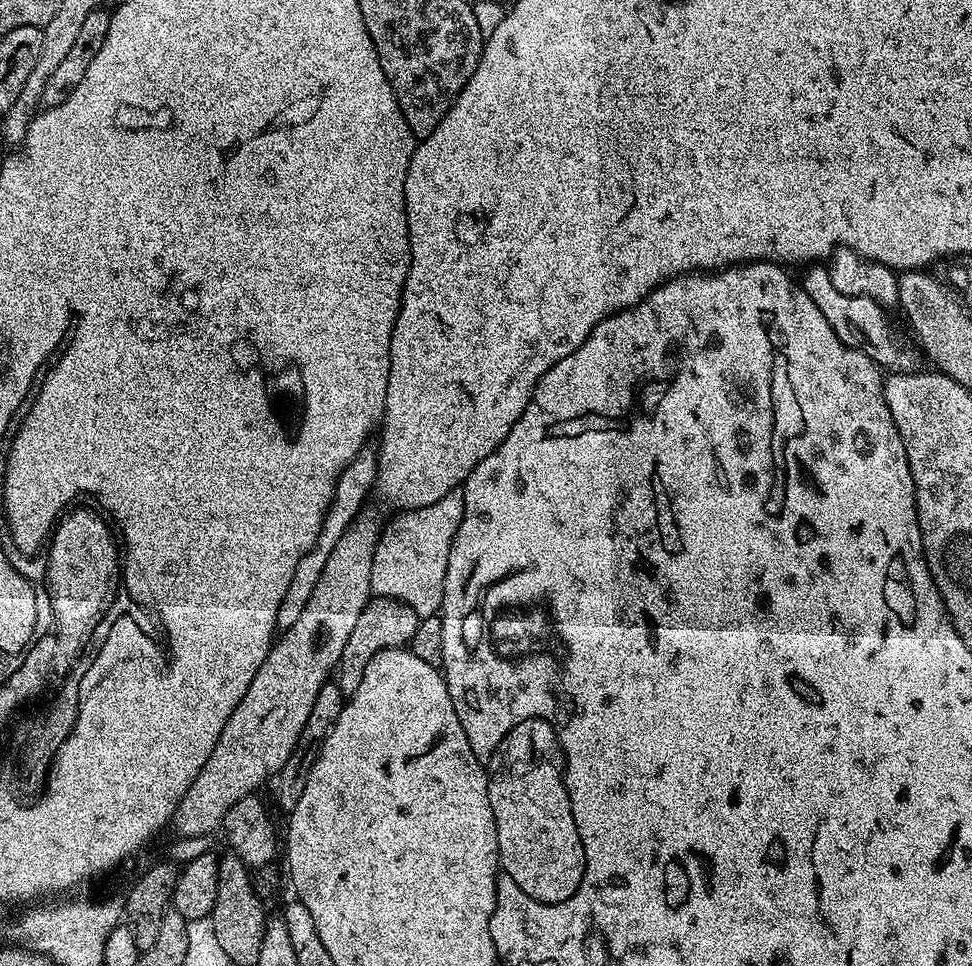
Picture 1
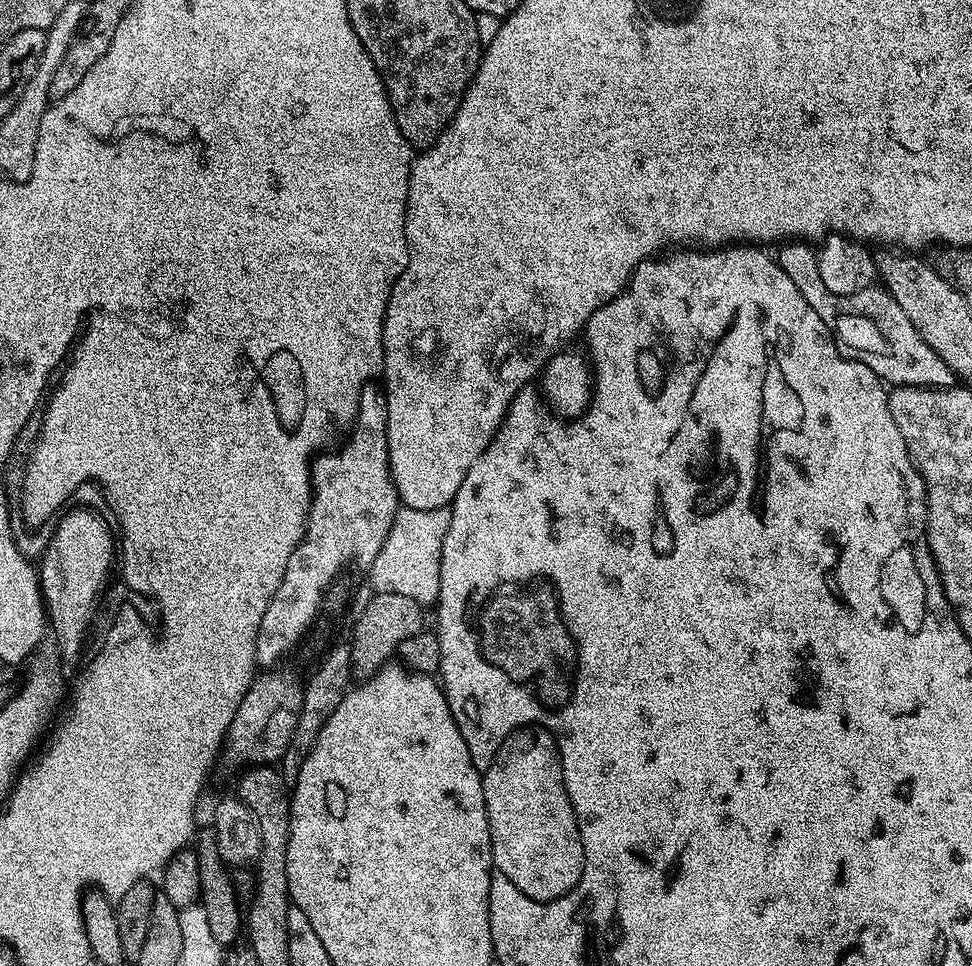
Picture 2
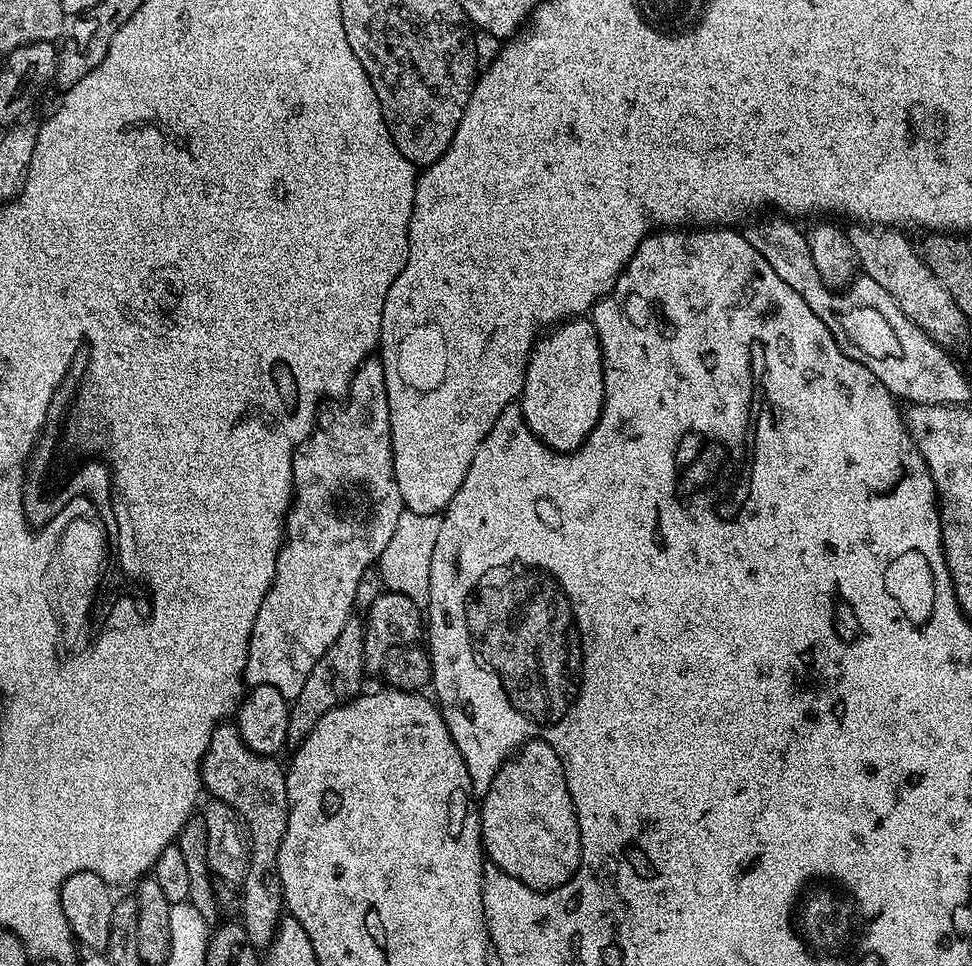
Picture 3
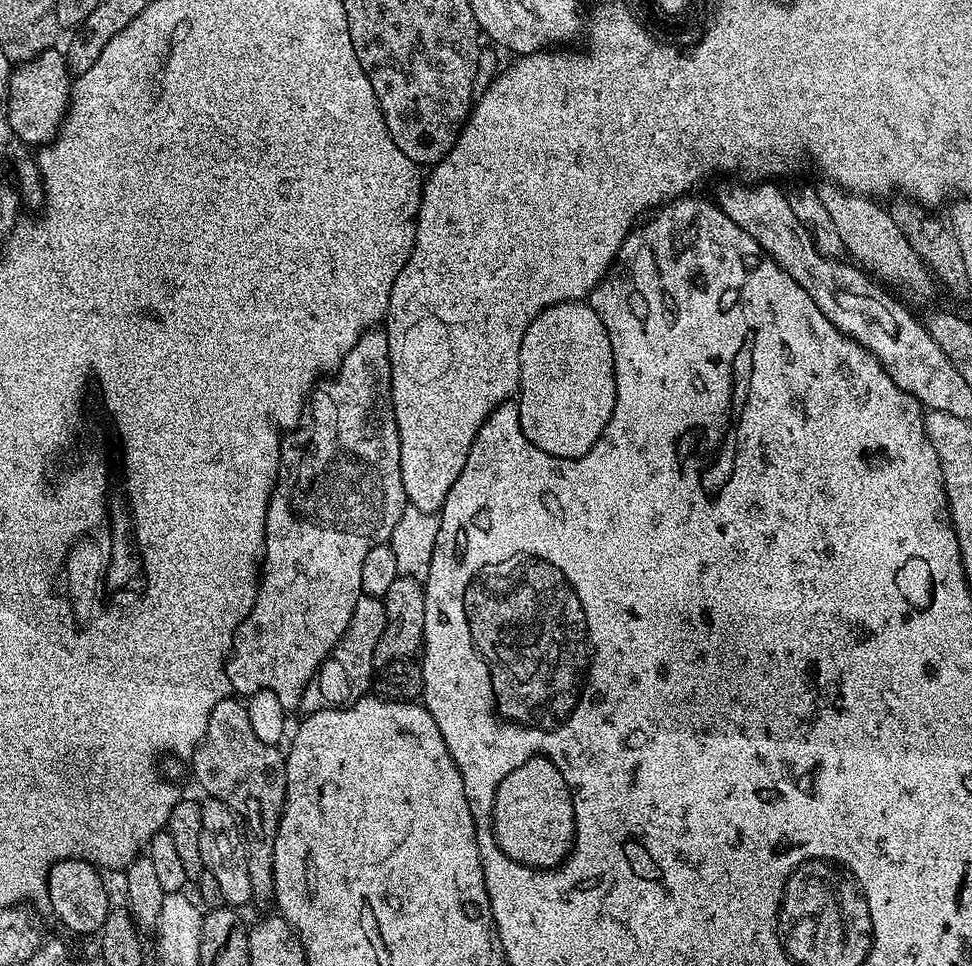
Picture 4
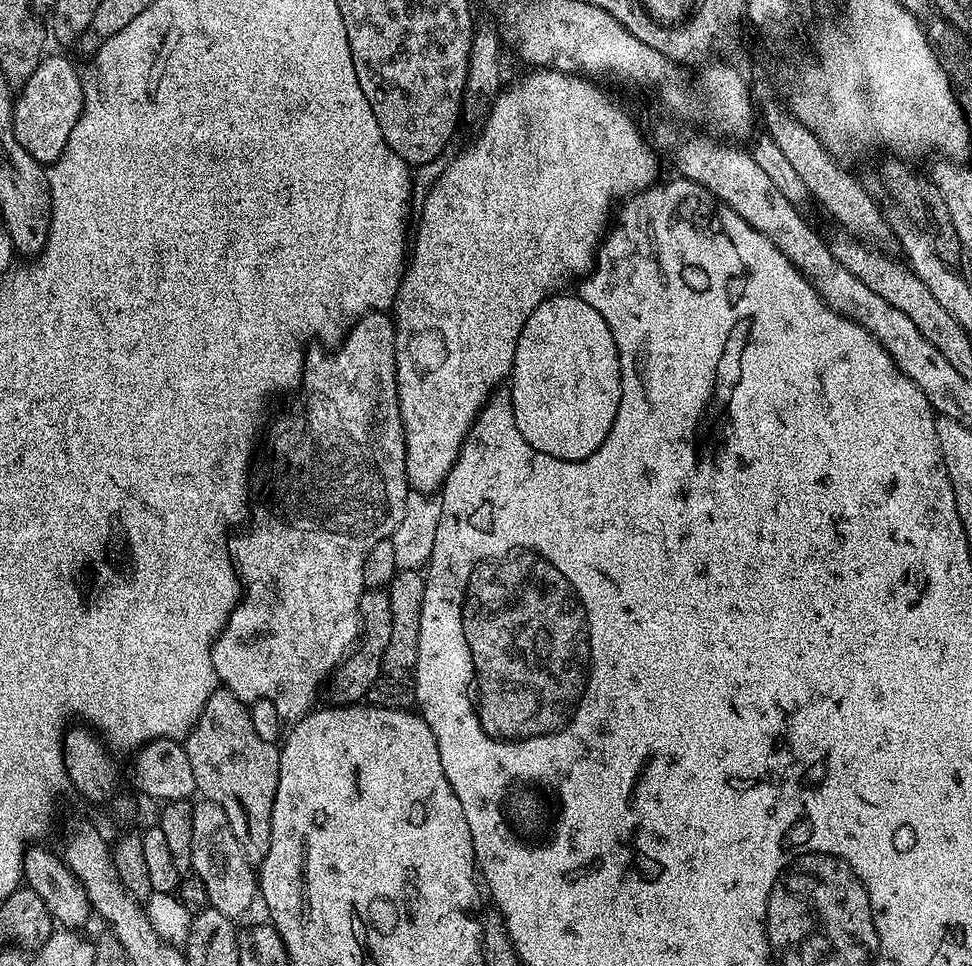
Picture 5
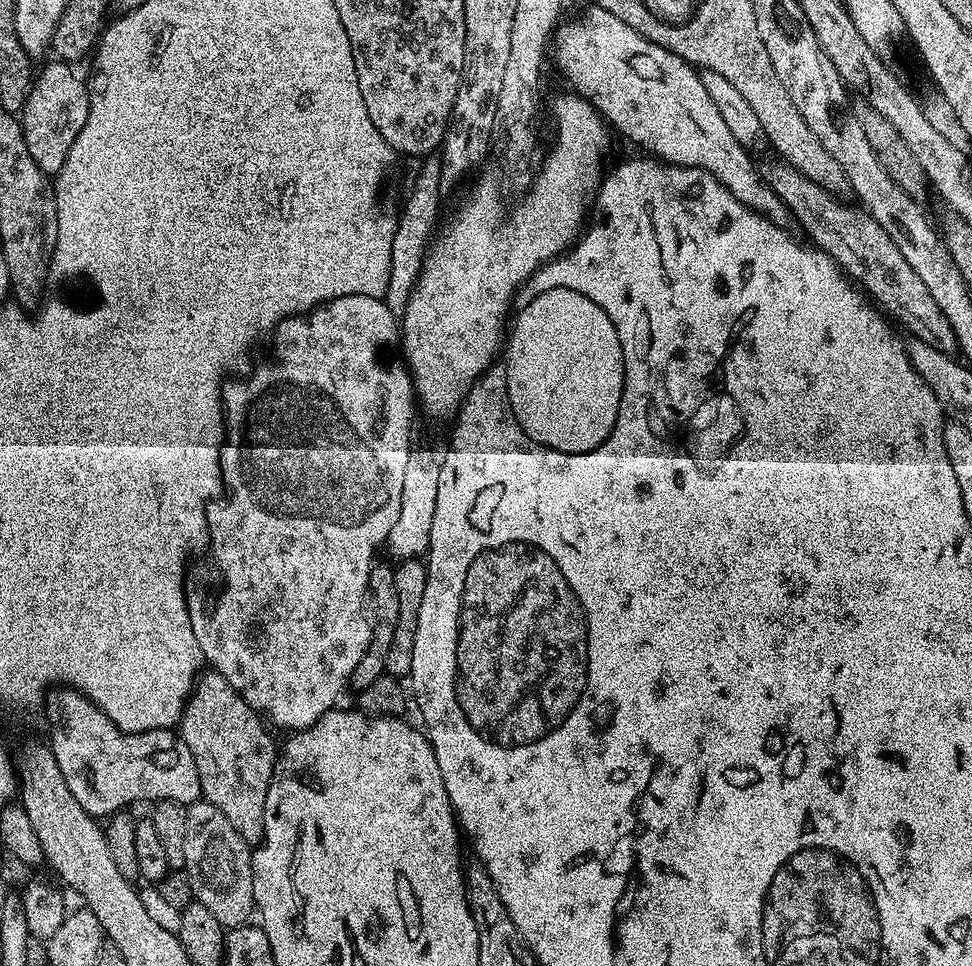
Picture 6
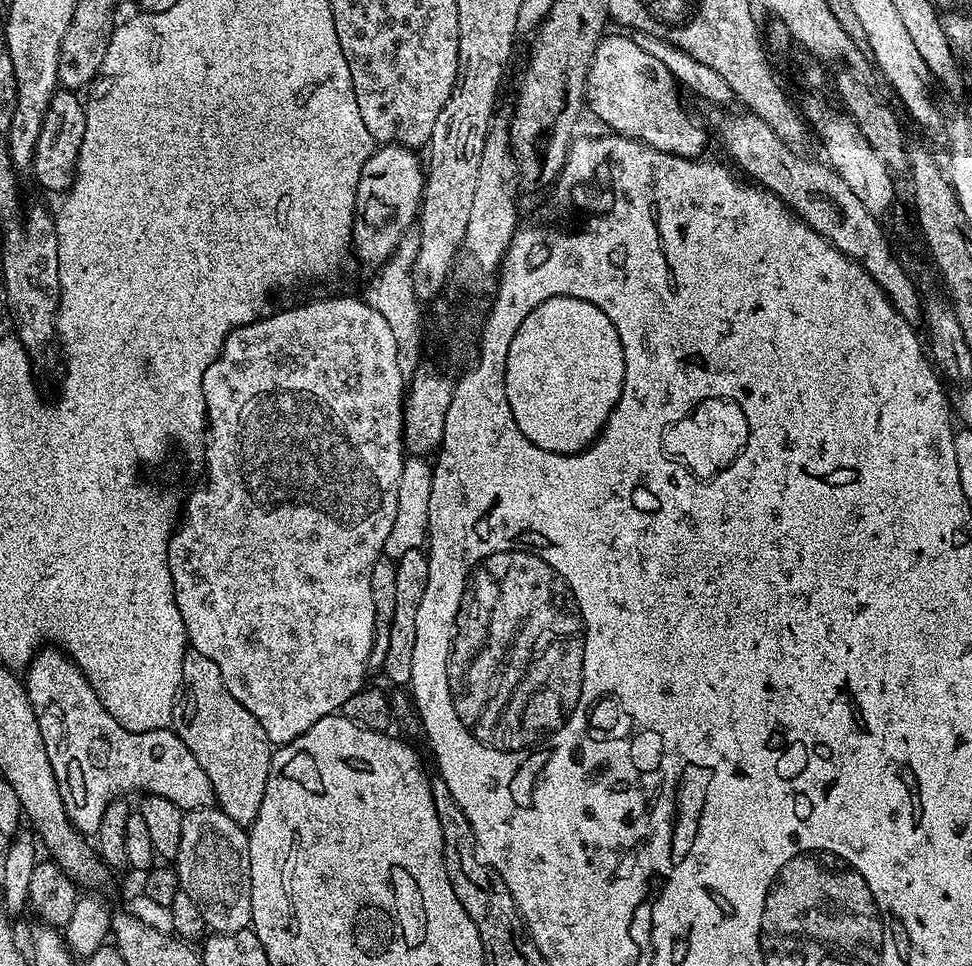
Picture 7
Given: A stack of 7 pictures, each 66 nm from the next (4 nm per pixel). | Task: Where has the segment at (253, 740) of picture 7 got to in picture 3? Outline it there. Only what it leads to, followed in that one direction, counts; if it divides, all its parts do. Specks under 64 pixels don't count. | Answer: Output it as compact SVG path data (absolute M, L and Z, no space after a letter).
M225 722L214 730L210 746L206 746L206 754L200 763L200 779L207 795L230 805L246 829L250 859L243 877L244 901L240 904L239 919L248 940L257 950L267 949L286 908L284 885L280 883L280 873L276 871L276 859L288 833L288 778L285 765L280 765L278 761L250 750L239 727Z

